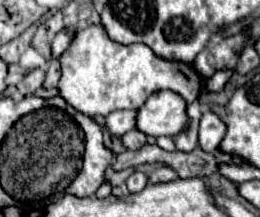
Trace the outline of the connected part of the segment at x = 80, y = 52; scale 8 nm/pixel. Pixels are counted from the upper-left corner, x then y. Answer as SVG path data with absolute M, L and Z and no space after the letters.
M82 26L72 32L70 44L60 56L62 78L60 96L78 112L88 116L108 116L122 108L140 108L158 90L172 90L192 104L202 90L202 76L184 62L170 62L156 56L146 44L118 44L108 38L104 26Z

